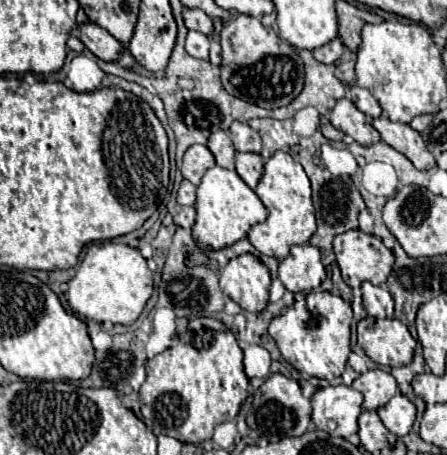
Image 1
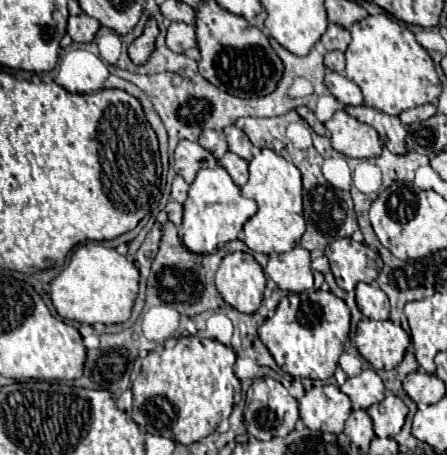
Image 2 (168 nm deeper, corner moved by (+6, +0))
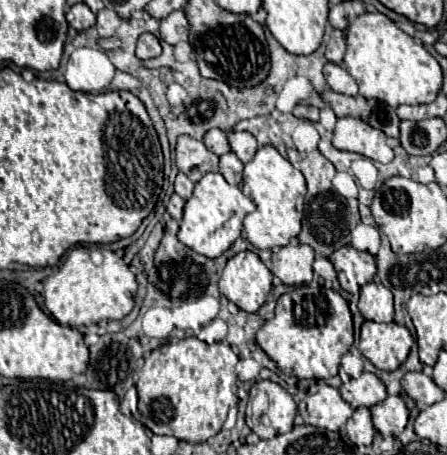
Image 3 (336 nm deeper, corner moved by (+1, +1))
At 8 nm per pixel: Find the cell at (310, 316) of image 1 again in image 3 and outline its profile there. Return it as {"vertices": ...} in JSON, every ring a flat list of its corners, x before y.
{"vertices":[[298,286,278,298,274,318,268,320,256,334,258,346,276,362,276,366,296,378,330,378,338,374,340,358,352,346,352,316,348,310,348,302,336,292,326,288,312,288,312,286]]}

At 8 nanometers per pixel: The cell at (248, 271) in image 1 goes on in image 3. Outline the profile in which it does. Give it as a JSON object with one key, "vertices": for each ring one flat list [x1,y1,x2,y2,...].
{"vertices":[[240,252,228,260,220,276,220,292,246,312,256,312,272,290,272,272,254,252]]}

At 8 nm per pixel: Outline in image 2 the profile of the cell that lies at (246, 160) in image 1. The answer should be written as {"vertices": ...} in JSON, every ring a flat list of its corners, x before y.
{"vertices":[[227,151,219,163,227,169,227,173,231,175,231,179,233,179,239,187,243,187,243,185,247,183,247,177,249,177,249,169,247,169,247,167,249,167,249,163,247,163,245,159,241,159,239,155]]}

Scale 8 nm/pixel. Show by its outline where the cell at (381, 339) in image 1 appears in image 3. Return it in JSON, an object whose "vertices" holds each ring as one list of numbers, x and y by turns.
{"vertices":[[366,320,361,326,358,350,380,370,396,370,408,356,414,344,406,326]]}

